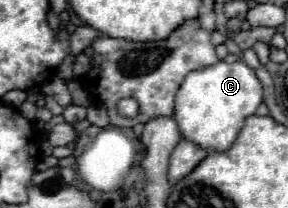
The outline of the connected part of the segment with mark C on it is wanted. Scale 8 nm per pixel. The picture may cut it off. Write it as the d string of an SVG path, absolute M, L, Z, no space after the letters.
M217 62L203 72L189 72L175 98L175 120L181 136L205 150L227 152L245 118L253 116L261 104L261 84L245 62Z

